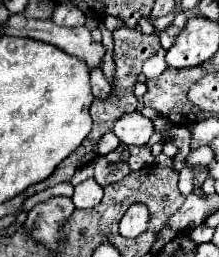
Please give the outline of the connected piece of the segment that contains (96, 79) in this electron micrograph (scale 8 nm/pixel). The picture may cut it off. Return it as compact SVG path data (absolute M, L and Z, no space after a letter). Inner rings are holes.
M99 67L99 69L91 69L91 87L93 87L93 95L95 95L97 99L107 97L107 93L109 93L109 83L107 83L101 67Z

